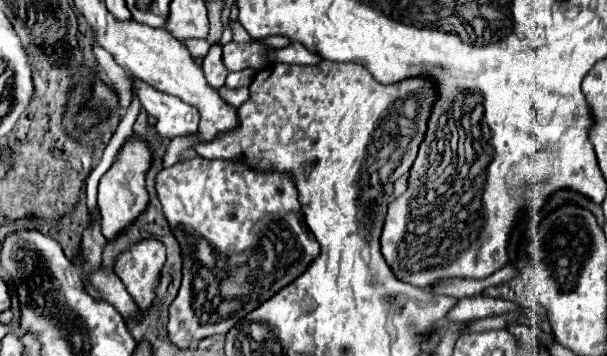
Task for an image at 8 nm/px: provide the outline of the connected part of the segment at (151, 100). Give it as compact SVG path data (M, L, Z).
M131 78L131 92L137 94L141 106L157 120L155 128L161 136L175 138L195 134L199 126L199 112L191 104L185 104L177 96L159 92L139 78Z

